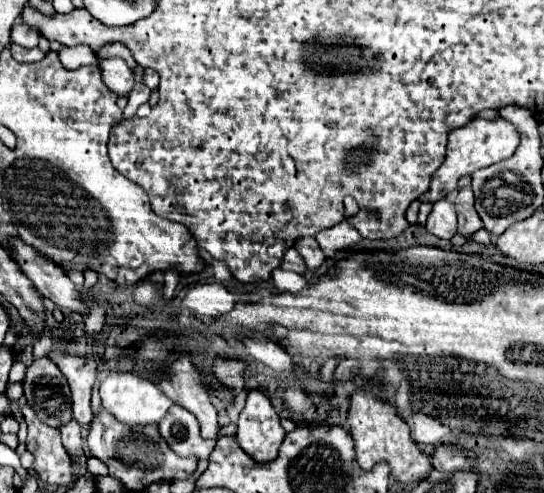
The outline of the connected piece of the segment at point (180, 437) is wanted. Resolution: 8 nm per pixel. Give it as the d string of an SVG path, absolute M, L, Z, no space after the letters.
M173 405L159 421L159 433L167 441L171 451L175 451L175 455L183 459L193 457L197 461L203 461L215 447L215 441L205 441L199 435L197 419L179 405Z

